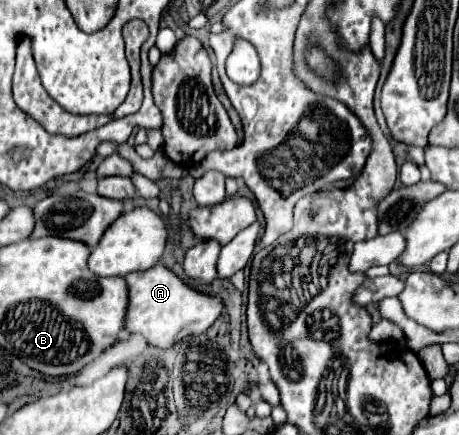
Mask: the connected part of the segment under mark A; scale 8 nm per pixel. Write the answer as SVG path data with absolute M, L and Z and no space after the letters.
M160 264L146 272L128 274L126 284L128 310L124 330L130 334L142 334L148 344L158 348L170 348L186 336L206 332L222 312L222 300L218 296L206 296L188 288L174 272Z

